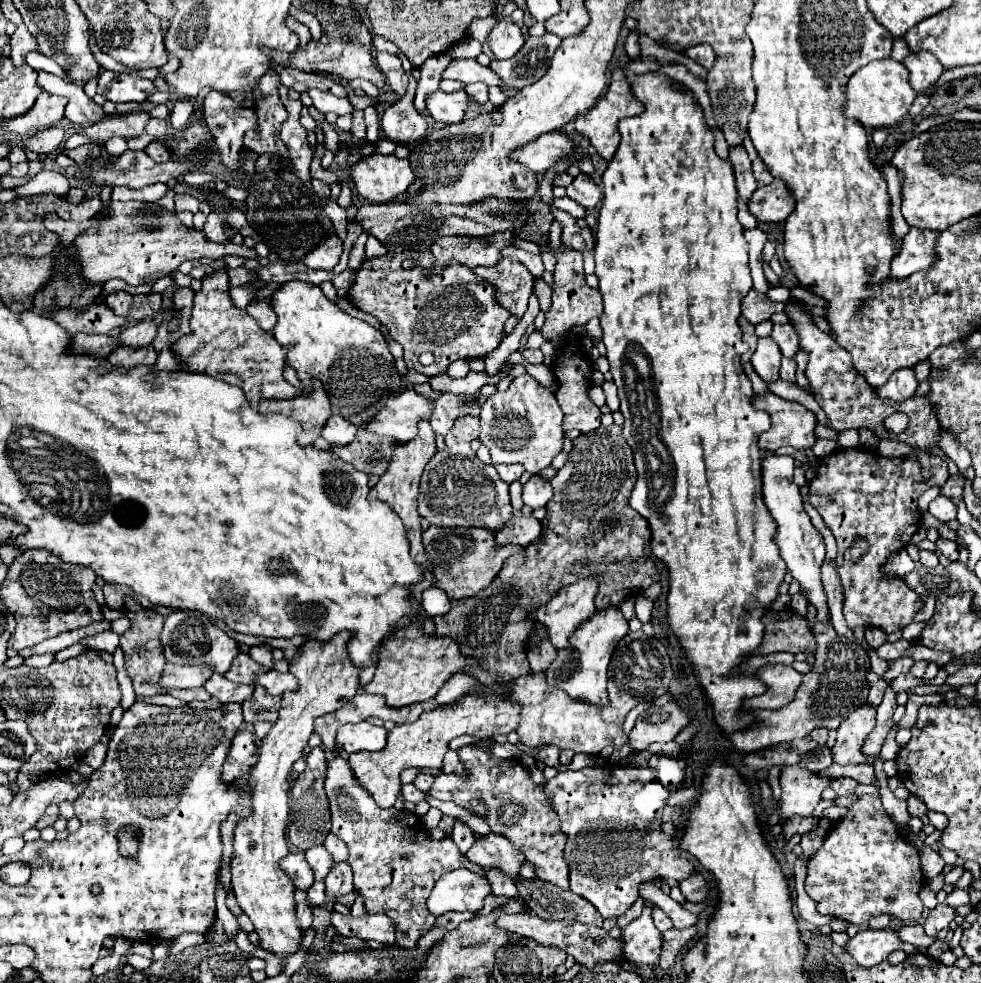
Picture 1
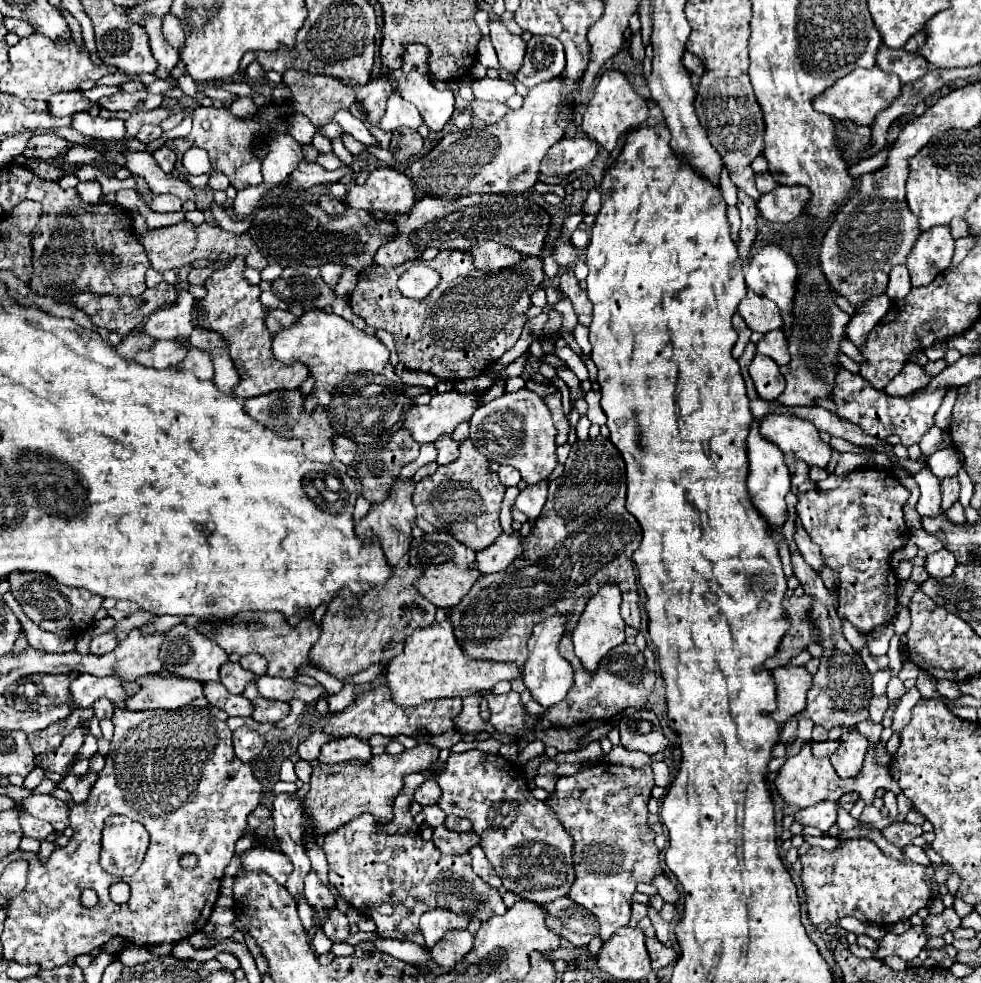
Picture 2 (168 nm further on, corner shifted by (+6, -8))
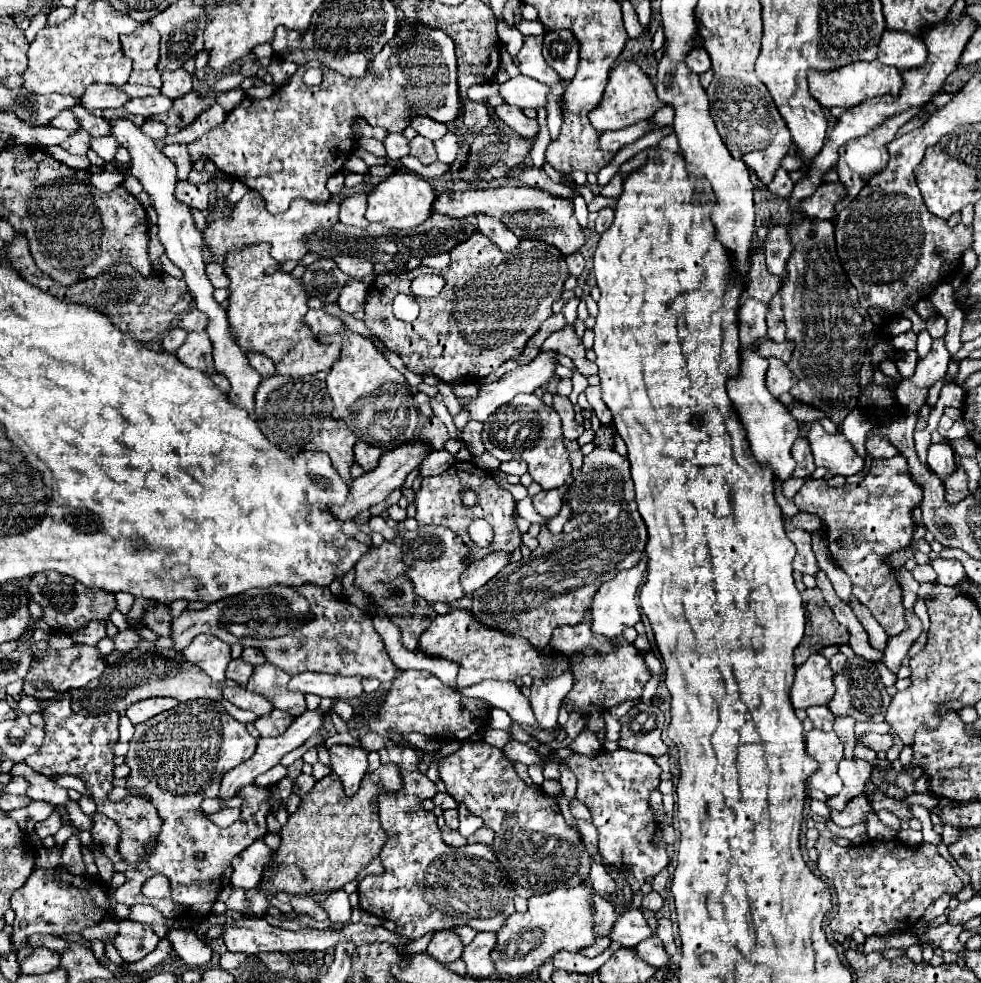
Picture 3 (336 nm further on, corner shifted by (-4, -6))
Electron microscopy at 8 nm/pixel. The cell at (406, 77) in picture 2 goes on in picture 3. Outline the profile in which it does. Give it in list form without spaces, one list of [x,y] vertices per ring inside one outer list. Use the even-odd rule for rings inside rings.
[[[402,20],[400,24],[398,24],[398,30],[396,30],[396,34],[394,34],[394,38],[378,52],[378,56],[374,58],[374,62],[370,62],[368,64],[368,72],[366,72],[366,76],[364,78],[346,78],[346,76],[342,76],[342,74],[338,74],[338,72],[334,72],[334,70],[330,70],[330,68],[322,68],[320,66],[320,70],[322,70],[322,84],[318,84],[318,86],[306,86],[304,82],[302,82],[302,76],[304,76],[304,70],[306,70],[308,66],[298,66],[298,70],[294,72],[294,76],[290,76],[290,80],[286,82],[286,84],[282,84],[280,88],[276,88],[276,92],[270,96],[270,98],[266,98],[266,100],[258,100],[258,98],[250,98],[250,96],[246,96],[230,114],[228,114],[228,118],[226,118],[226,122],[224,124],[220,124],[220,126],[216,126],[216,128],[212,128],[212,130],[208,130],[202,138],[198,138],[196,142],[192,142],[190,144],[190,158],[192,158],[192,162],[196,162],[200,156],[208,156],[214,164],[216,164],[216,168],[220,170],[220,172],[224,172],[226,176],[230,176],[230,178],[234,178],[234,180],[240,180],[240,182],[244,182],[248,188],[252,188],[252,190],[256,190],[256,192],[260,192],[262,194],[262,198],[266,200],[266,208],[272,212],[272,214],[280,214],[280,212],[284,212],[288,206],[290,206],[290,202],[292,202],[292,198],[306,198],[306,200],[310,200],[310,202],[328,202],[330,198],[332,198],[332,194],[328,192],[328,188],[326,188],[326,180],[330,178],[330,176],[334,176],[334,174],[338,174],[342,168],[344,168],[344,162],[352,156],[352,152],[356,150],[356,142],[358,142],[358,138],[354,136],[354,132],[352,132],[352,120],[354,118],[364,118],[370,126],[384,126],[388,132],[404,132],[404,110],[408,110],[412,116],[430,116],[430,118],[434,118],[436,122],[442,122],[442,124],[450,124],[450,122],[454,122],[456,118],[458,118],[458,86],[456,86],[456,54],[454,54],[454,42],[448,38],[448,34],[444,34],[442,30],[434,30],[434,28],[430,28],[430,26],[424,26],[424,24],[420,24],[420,22],[408,22],[408,20]]]

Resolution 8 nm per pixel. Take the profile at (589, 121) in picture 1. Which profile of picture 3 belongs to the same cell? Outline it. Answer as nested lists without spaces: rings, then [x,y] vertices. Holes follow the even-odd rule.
[[[622,62],[618,64],[612,72],[610,72],[610,82],[604,90],[604,98],[598,104],[598,108],[594,108],[588,114],[590,124],[600,130],[600,132],[608,132],[608,130],[620,130],[624,126],[632,126],[634,122],[652,118],[656,110],[660,110],[664,104],[658,100],[656,96],[656,88],[650,82],[650,78],[640,70],[640,66],[636,62]]]

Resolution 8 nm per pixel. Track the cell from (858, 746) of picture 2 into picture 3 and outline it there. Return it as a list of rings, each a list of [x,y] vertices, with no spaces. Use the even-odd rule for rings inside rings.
[[[842,758],[840,760],[840,766],[838,766],[838,776],[842,778],[844,788],[842,788],[840,794],[828,798],[826,800],[826,806],[830,810],[838,810],[838,812],[844,810],[844,806],[852,798],[856,798],[856,796],[860,796],[864,792],[864,784],[866,784],[870,772],[872,772],[872,768],[870,768],[868,762],[858,760],[858,758],[852,758],[852,760]]]

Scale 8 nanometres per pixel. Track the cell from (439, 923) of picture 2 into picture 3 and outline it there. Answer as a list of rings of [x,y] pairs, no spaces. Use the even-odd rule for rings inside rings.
[[[442,930],[442,932],[434,934],[434,938],[428,944],[426,954],[432,956],[434,960],[438,960],[440,964],[448,964],[448,962],[458,960],[462,950],[464,950],[464,946],[462,946],[460,938],[452,930]]]

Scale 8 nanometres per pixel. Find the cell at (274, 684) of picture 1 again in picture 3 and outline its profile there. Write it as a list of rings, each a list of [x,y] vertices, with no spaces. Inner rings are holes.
[[[306,672],[292,676],[288,682],[290,690],[300,692],[312,692],[320,698],[332,698],[332,700],[356,700],[364,688],[360,684],[362,678],[358,676],[334,676],[334,674],[320,674],[320,672]]]

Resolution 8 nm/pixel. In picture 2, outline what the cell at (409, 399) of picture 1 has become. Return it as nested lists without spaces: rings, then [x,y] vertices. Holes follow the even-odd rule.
[[[454,390],[436,394],[430,404],[406,410],[402,428],[408,430],[418,444],[434,442],[442,434],[452,434],[462,420],[468,420],[474,414],[476,400],[478,396],[462,396]]]

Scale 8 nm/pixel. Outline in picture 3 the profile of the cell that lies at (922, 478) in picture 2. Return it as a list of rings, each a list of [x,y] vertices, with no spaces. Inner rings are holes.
[[[932,442],[928,446],[928,466],[944,482],[956,468],[956,464],[954,464],[954,450],[946,442],[936,442],[936,444]]]

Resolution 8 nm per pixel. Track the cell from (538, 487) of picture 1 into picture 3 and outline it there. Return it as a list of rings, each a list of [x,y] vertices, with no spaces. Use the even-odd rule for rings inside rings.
[[[542,490],[536,496],[532,496],[532,504],[540,516],[552,518],[560,512],[560,506],[562,506],[560,490]]]

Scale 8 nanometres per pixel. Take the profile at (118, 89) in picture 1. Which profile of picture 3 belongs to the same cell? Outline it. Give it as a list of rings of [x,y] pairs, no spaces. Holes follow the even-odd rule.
[[[158,94],[158,96],[148,96],[148,98],[134,98],[124,106],[130,114],[140,114],[144,118],[154,116],[154,114],[162,114],[168,112],[172,108],[170,98]]]

